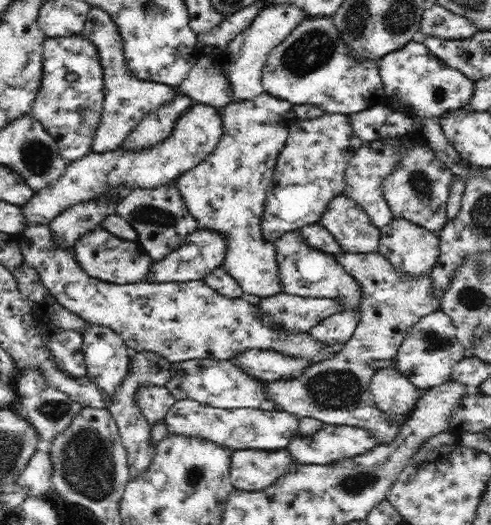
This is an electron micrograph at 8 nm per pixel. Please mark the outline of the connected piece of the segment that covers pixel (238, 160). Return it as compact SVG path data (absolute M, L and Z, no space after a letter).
M265 91L250 100L234 100L219 108L222 129L219 145L202 163L175 180L184 202L198 221L198 229L220 230L227 237L228 251L222 265L223 269L240 285L244 293L259 298L283 293L279 263L276 260L276 244L264 238L260 218L264 211L268 189L272 186L278 156L284 149L290 133L289 127L298 118L293 105L292 102L274 97Z

